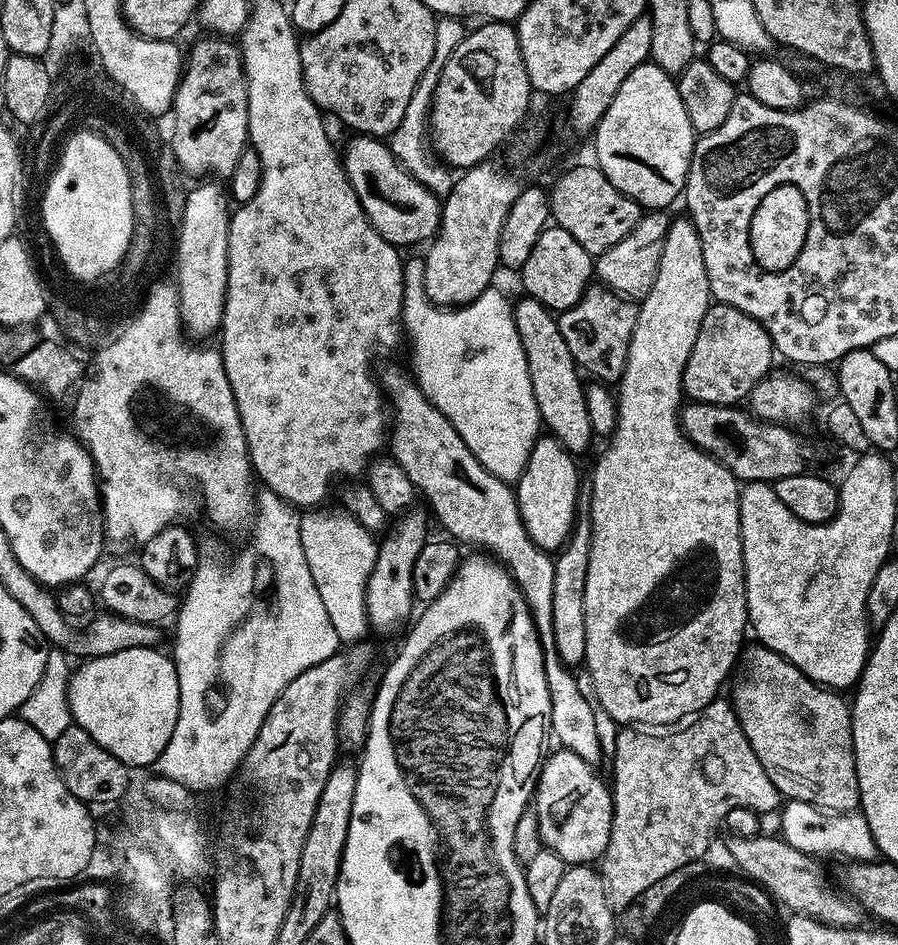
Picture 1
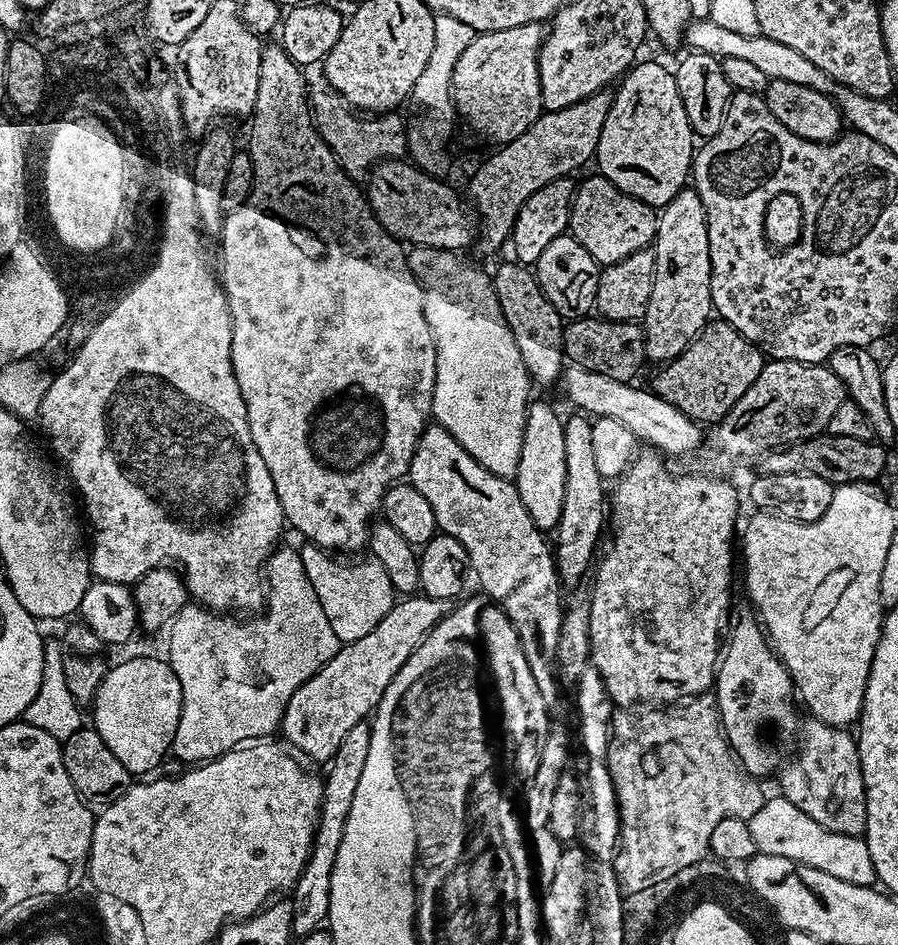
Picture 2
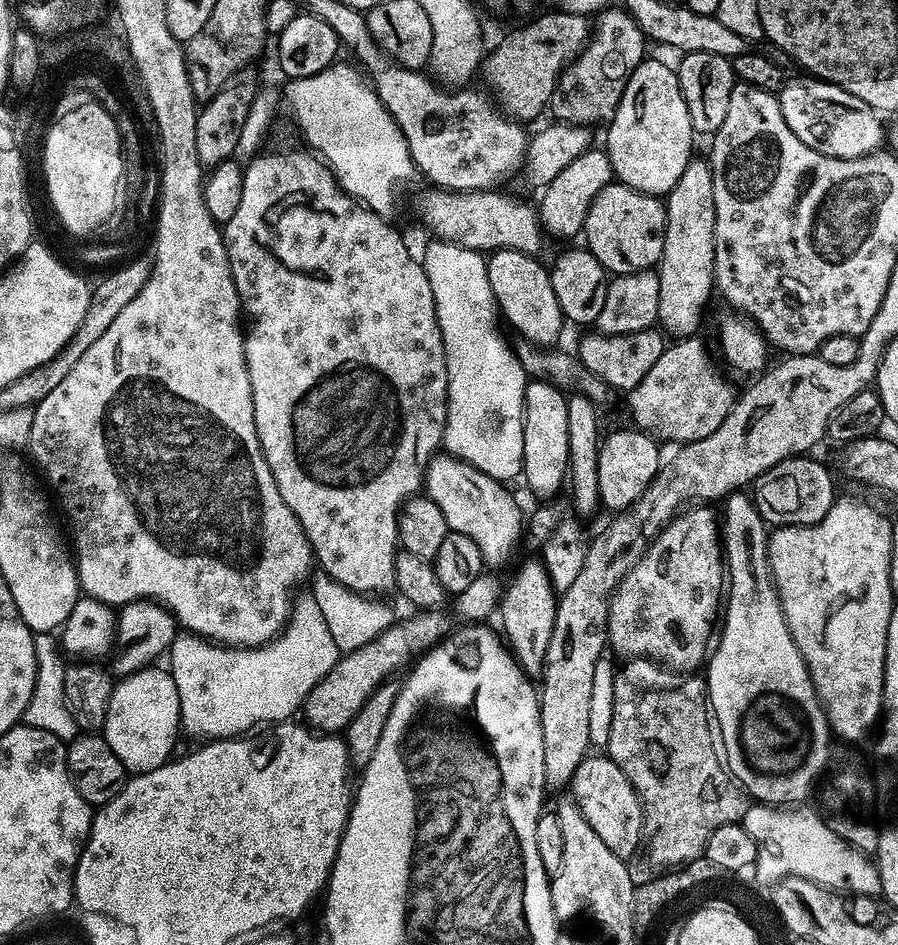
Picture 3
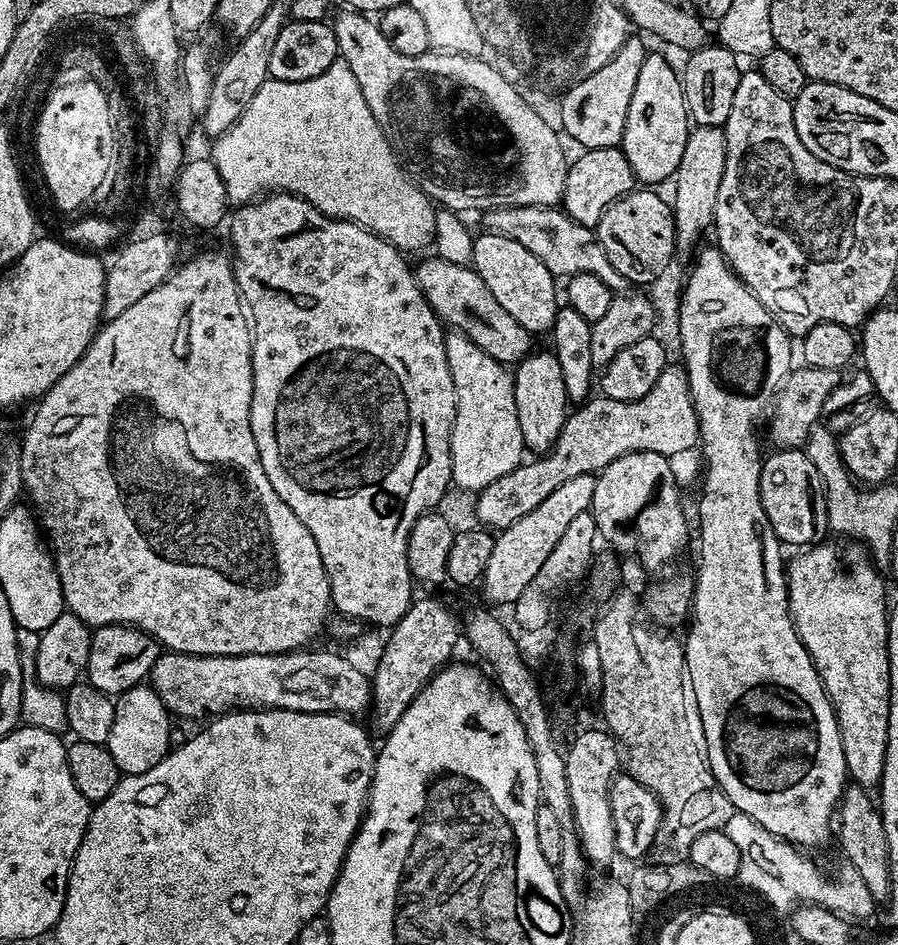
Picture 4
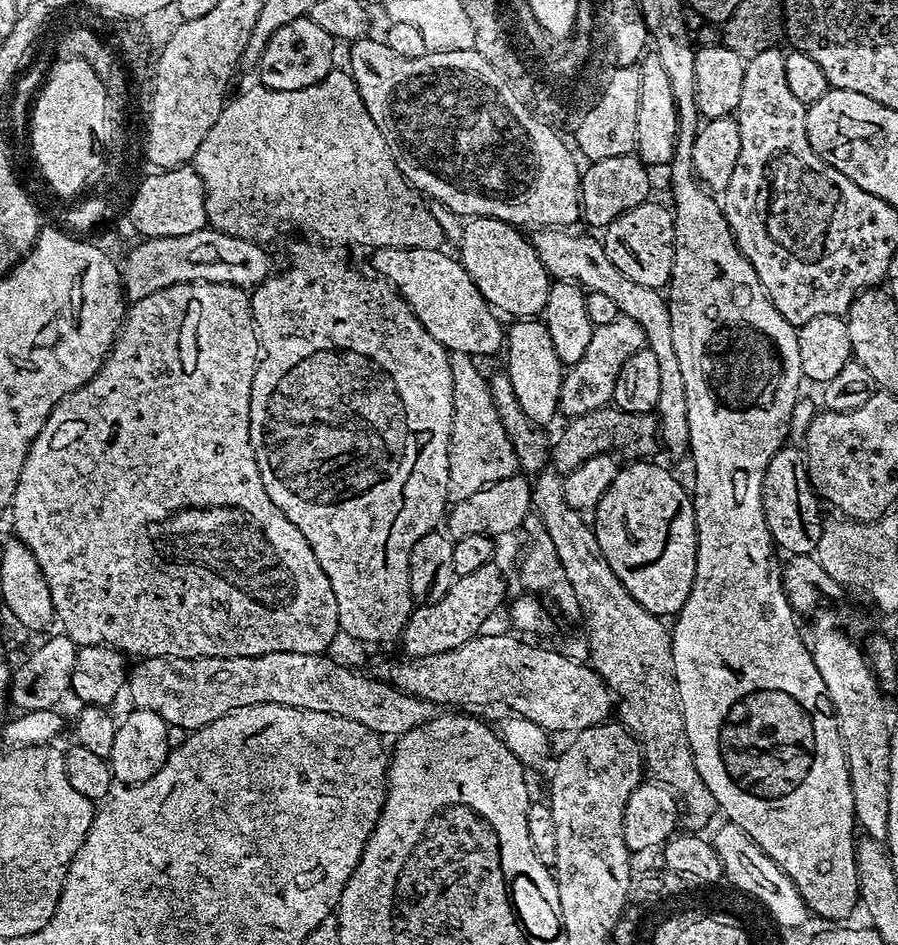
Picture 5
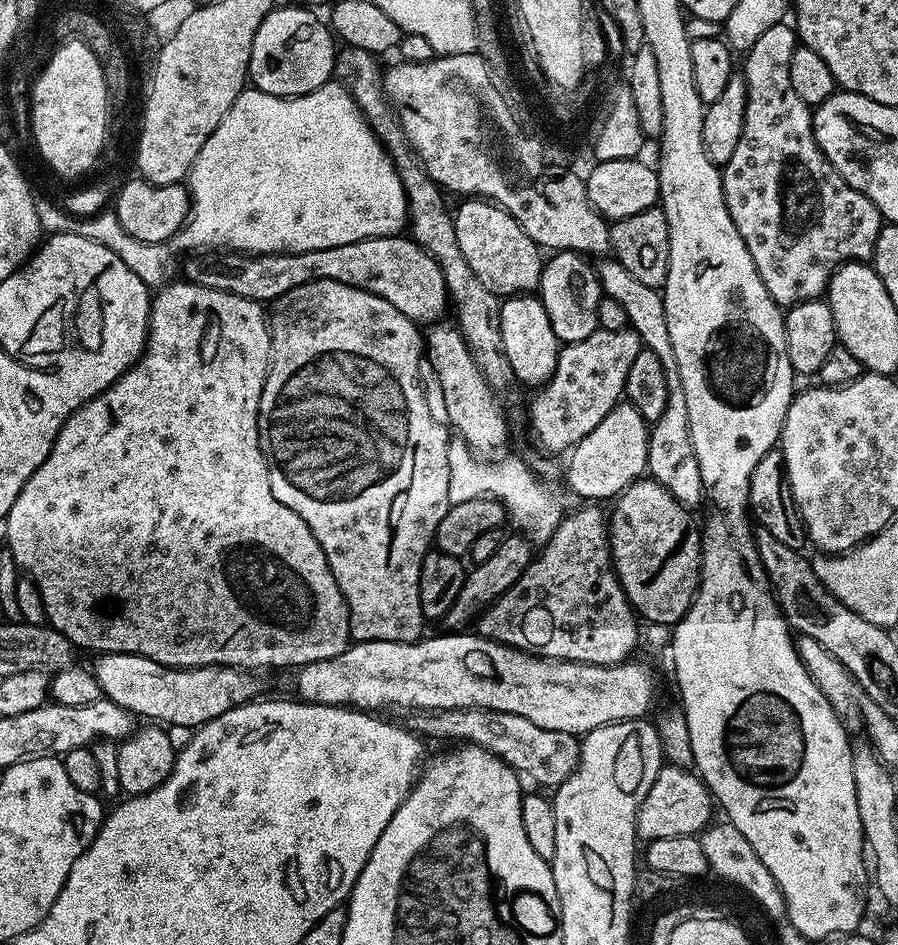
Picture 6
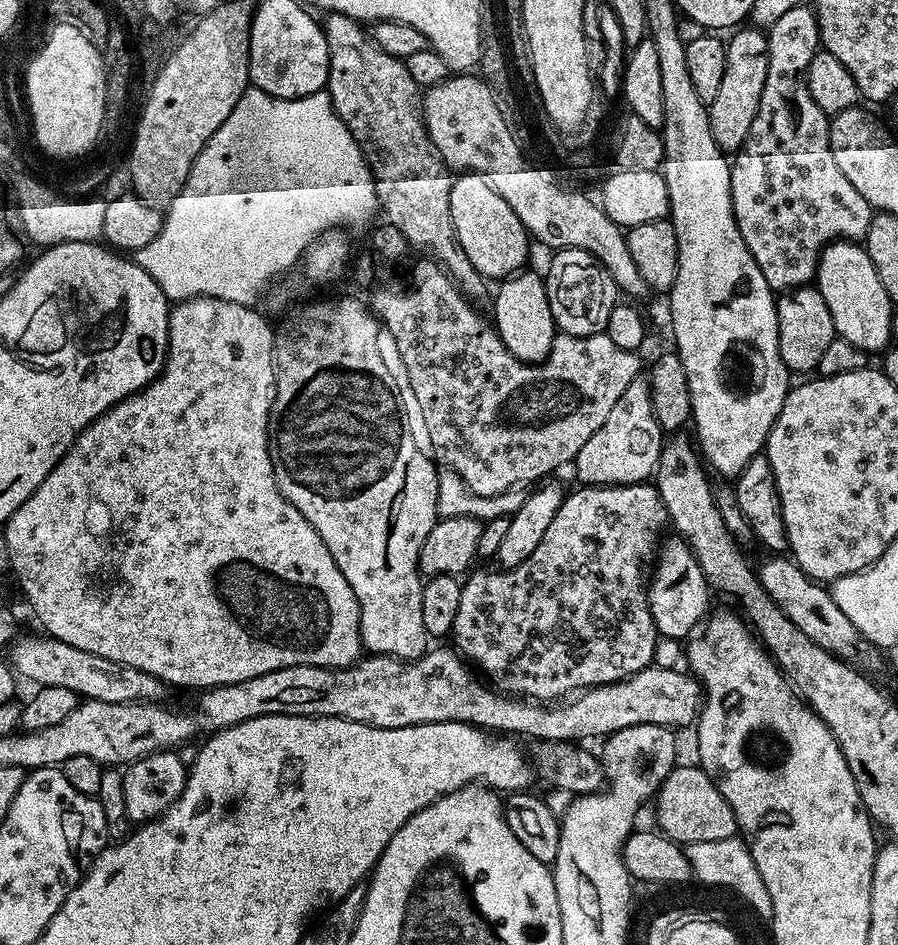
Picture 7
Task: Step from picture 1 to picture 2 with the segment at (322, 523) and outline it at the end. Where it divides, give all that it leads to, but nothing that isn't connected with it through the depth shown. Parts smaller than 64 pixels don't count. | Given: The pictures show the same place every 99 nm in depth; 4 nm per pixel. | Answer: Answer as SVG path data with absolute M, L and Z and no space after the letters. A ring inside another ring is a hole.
M311 542L301 545L298 551L302 558L302 570L306 570L306 578L310 578L310 586L314 586L314 594L318 594L318 602L322 602L326 618L330 618L330 627L337 641L346 645L370 634L396 601L395 588L382 564L371 556L356 564L343 564L340 561L343 559L337 558L327 548L320 548Z

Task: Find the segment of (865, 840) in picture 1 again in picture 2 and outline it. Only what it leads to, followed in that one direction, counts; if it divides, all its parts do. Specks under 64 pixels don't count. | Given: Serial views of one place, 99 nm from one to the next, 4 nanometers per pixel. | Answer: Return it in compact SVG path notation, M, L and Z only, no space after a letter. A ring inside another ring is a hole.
M783 794L765 799L762 810L754 814L748 821L750 834L754 834L757 853L778 854L782 858L794 858L799 864L814 866L818 870L826 870L826 874L834 874L834 878L842 878L842 882L850 882L858 886L872 886L877 883L874 862L870 858L867 842L858 836L838 834L810 818L794 802L790 802Z

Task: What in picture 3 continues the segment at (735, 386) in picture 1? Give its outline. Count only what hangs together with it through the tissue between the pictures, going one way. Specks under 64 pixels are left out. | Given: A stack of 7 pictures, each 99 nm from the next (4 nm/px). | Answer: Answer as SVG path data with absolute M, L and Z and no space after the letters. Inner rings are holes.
M693 334L677 339L677 344L669 343L658 362L650 366L646 378L626 396L632 411L631 423L653 438L673 440L676 446L698 442L698 438L714 434L726 414L730 414L738 395L737 389L732 389L731 382L716 369L707 346L698 337Z

